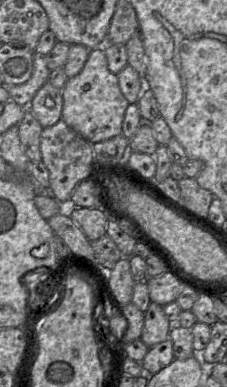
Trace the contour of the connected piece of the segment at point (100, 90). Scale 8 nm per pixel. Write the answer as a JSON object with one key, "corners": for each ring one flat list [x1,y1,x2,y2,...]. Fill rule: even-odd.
{"corners":[[91,49,81,72,67,80,62,89,61,120,86,140,95,144,122,133,122,123,129,102,122,94,117,75,107,65,105,52]]}

